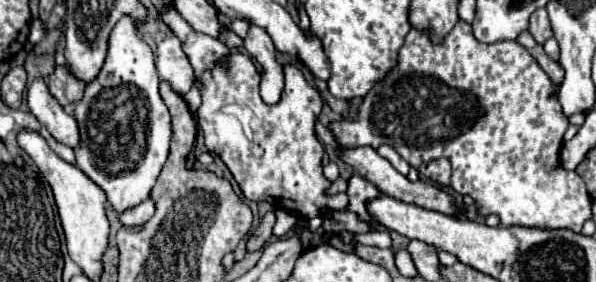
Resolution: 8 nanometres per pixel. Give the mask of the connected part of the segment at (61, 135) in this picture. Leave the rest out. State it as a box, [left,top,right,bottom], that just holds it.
[27,80,79,148]

